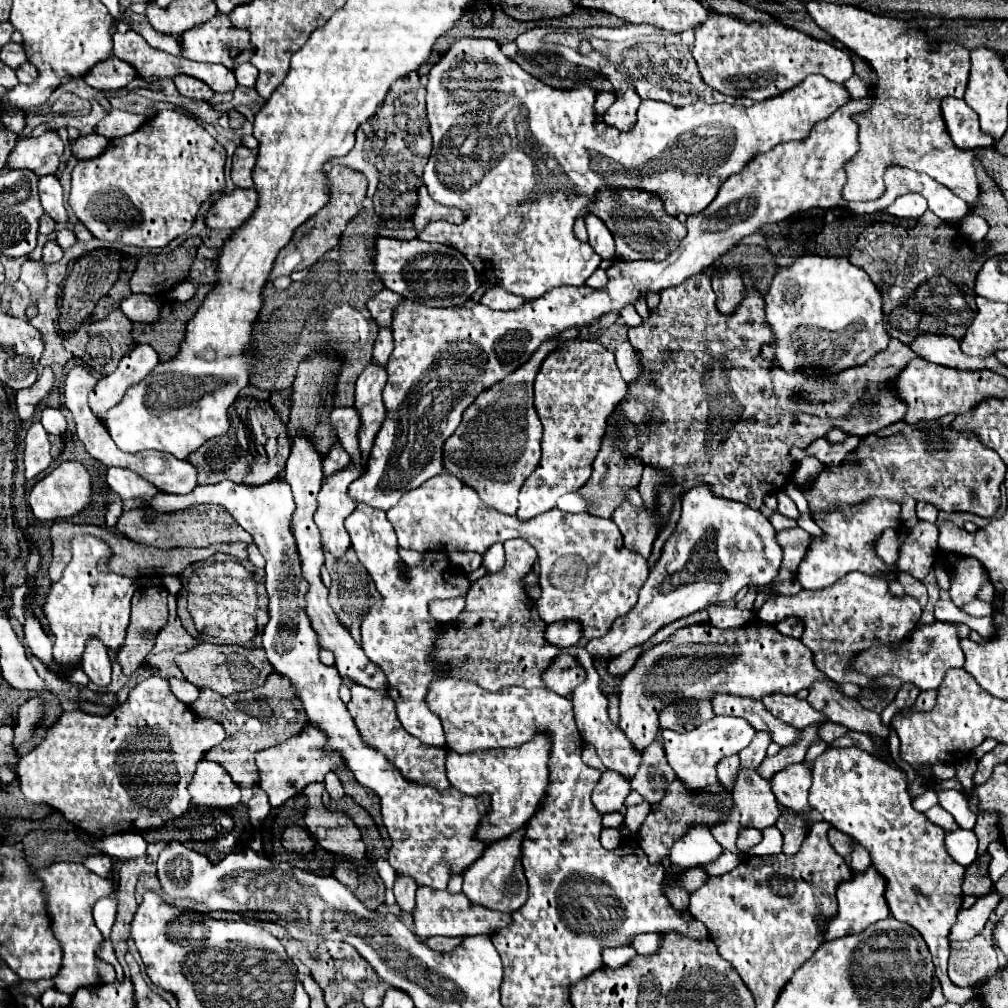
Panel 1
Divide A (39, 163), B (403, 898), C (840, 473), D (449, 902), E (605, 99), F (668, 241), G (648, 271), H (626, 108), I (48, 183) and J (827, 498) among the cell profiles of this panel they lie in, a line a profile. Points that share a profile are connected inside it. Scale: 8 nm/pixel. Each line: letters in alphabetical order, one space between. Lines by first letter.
A
B
C J
D
E
F
G
H
I

